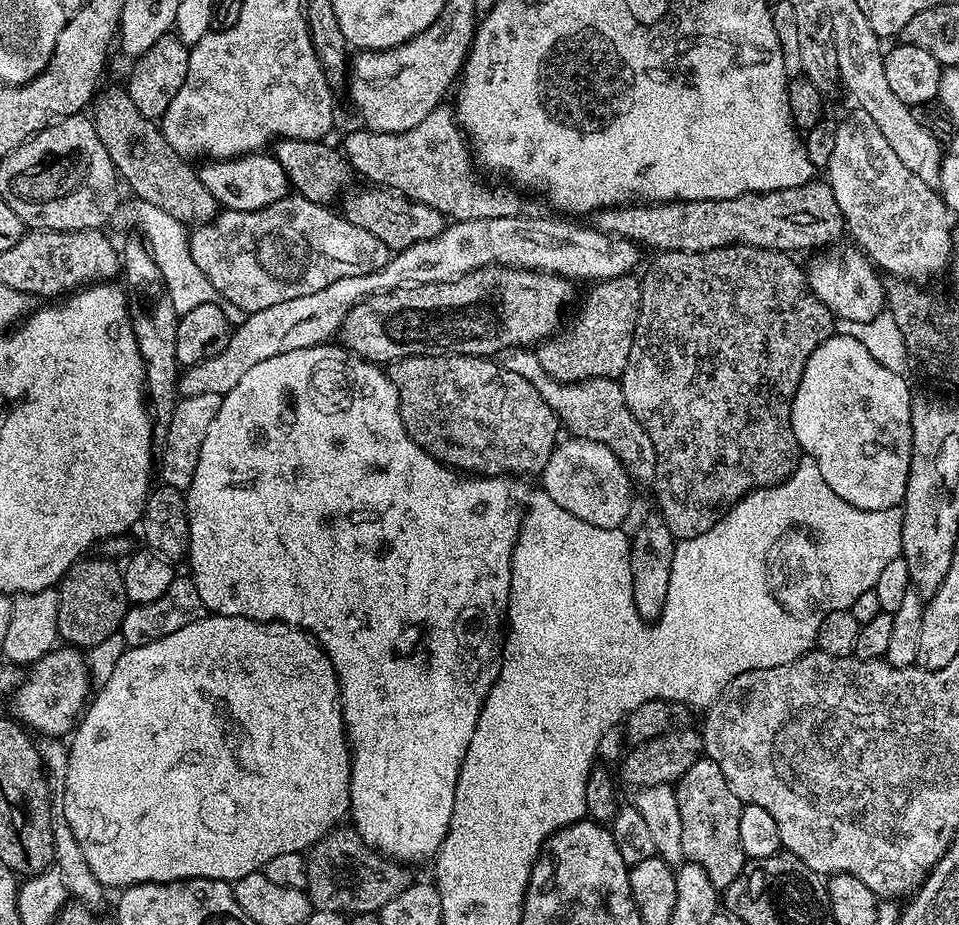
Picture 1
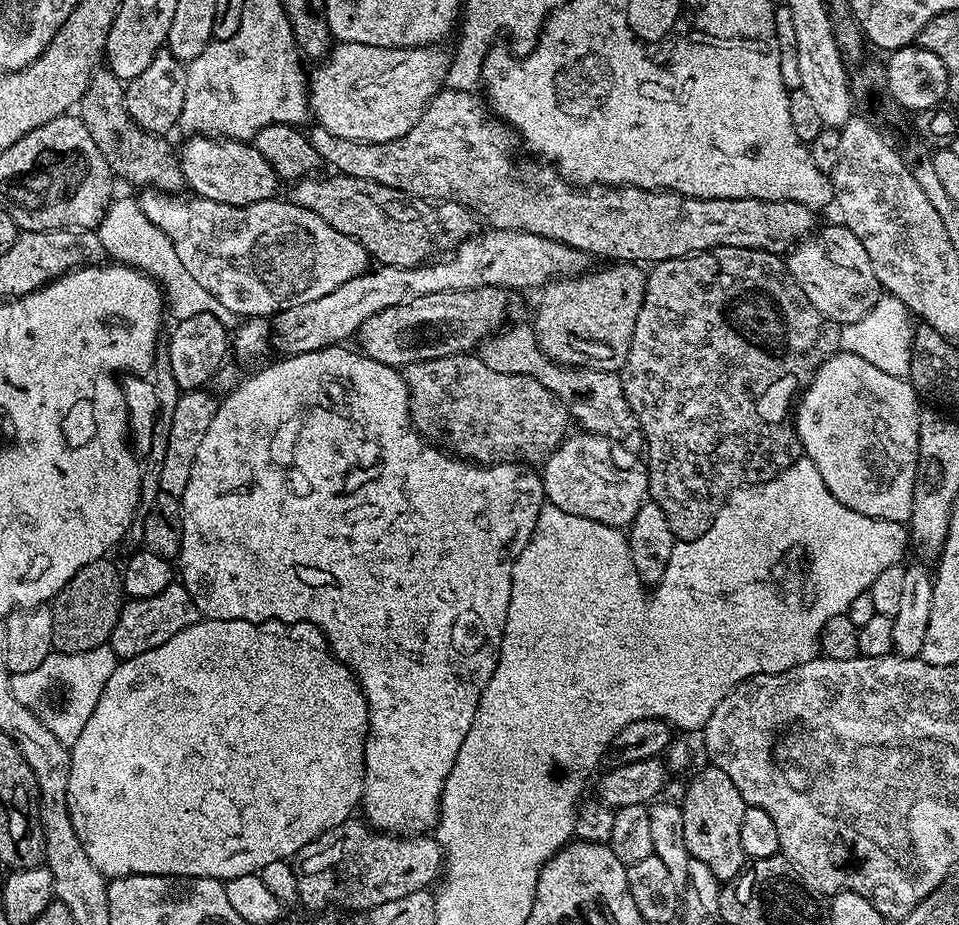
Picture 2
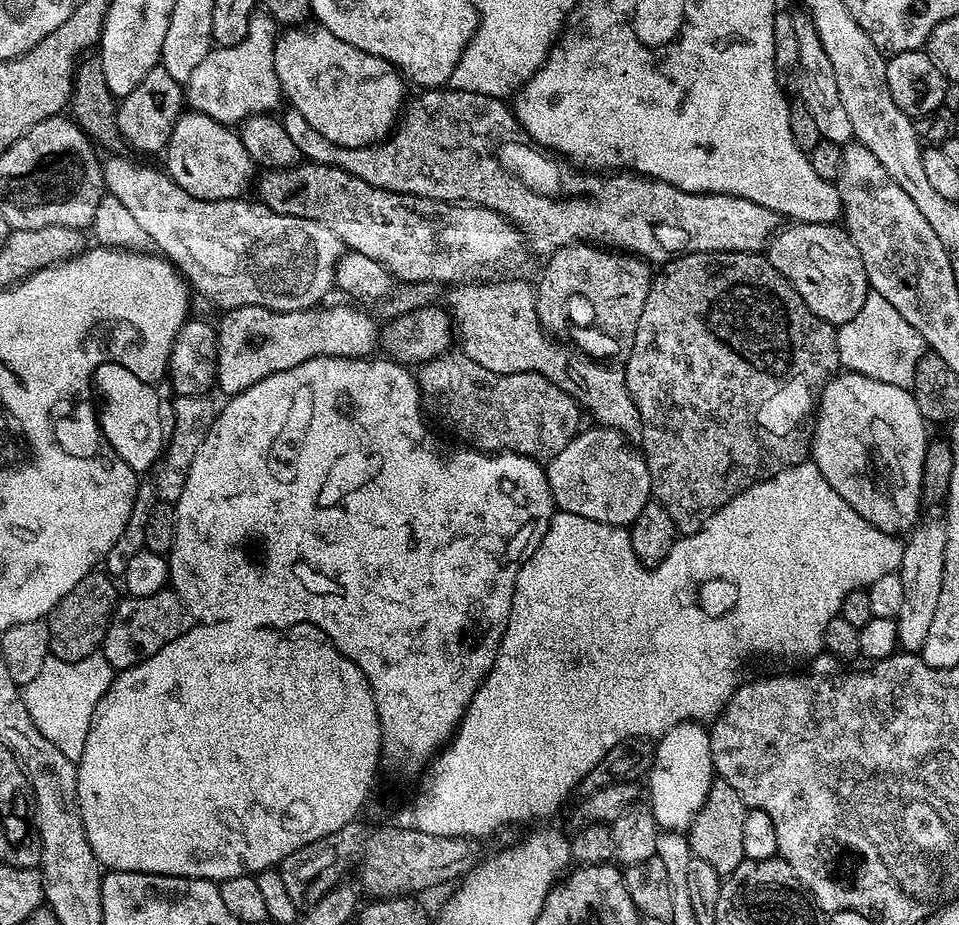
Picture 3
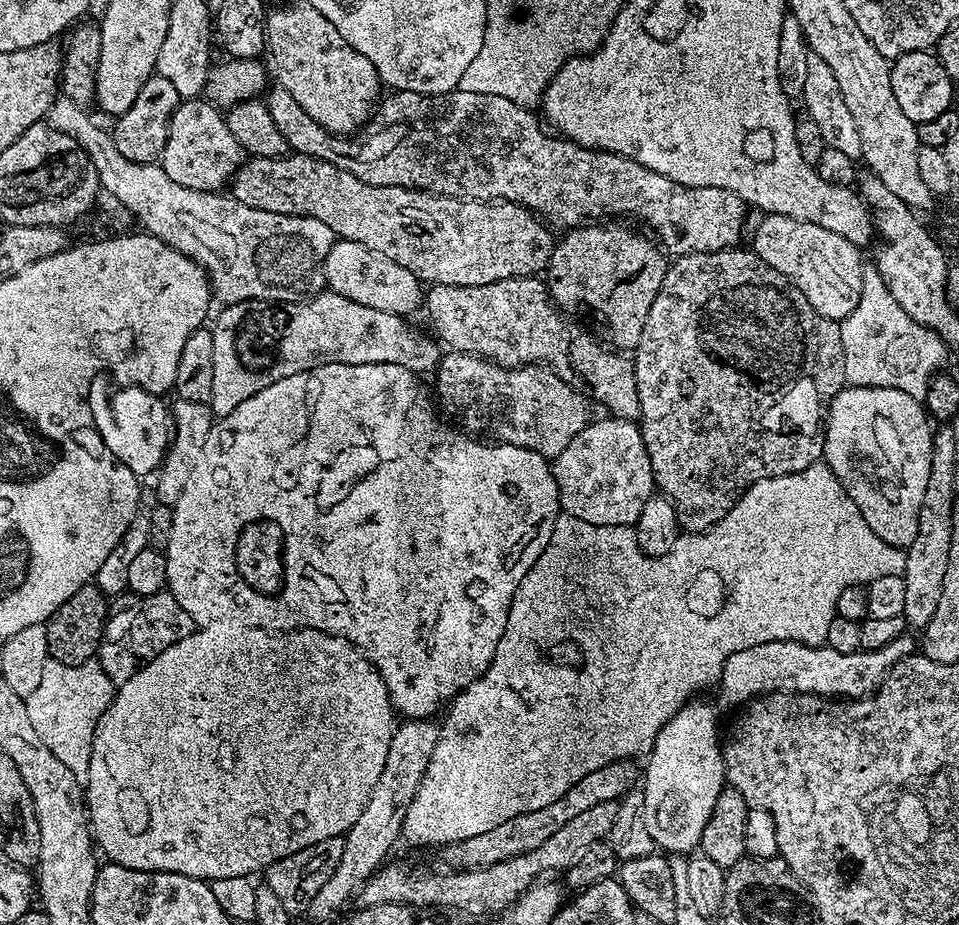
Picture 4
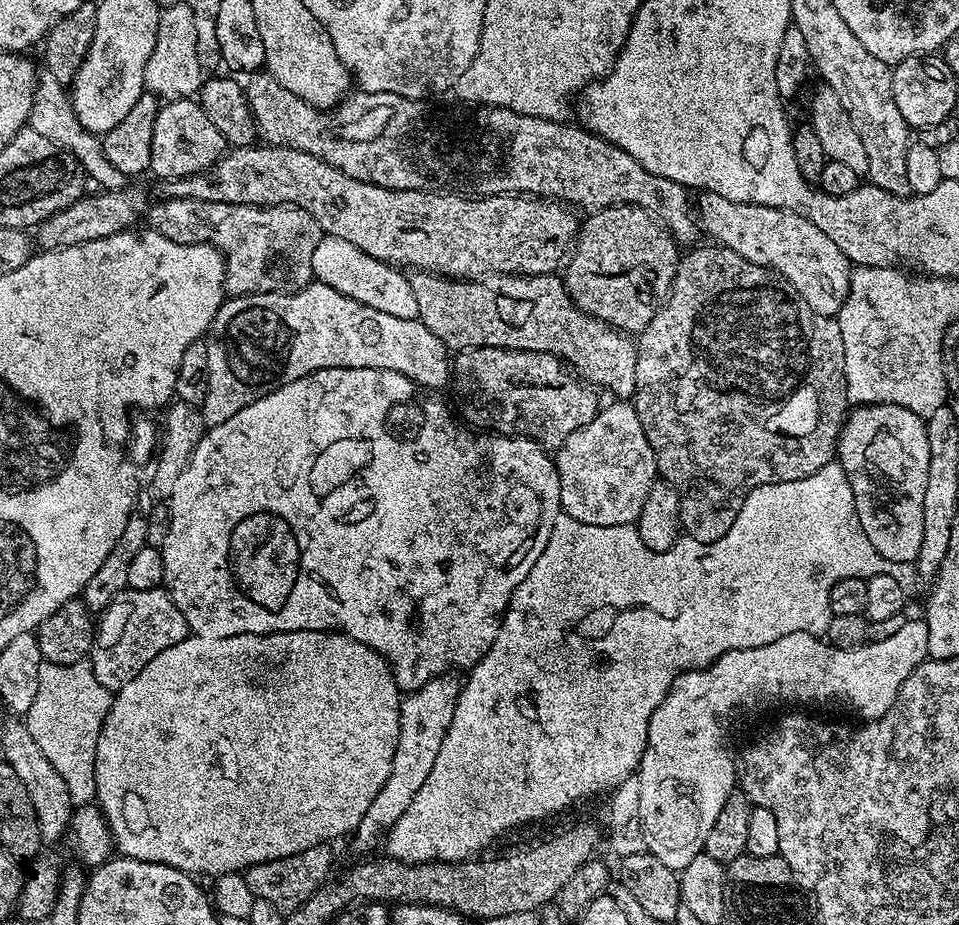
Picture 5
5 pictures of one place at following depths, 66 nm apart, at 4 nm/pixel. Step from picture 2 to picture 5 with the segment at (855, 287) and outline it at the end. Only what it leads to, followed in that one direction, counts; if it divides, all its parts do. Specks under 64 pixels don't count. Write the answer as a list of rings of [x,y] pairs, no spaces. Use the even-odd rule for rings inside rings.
[[[701,191],[699,196],[698,206],[699,209],[700,206],[702,208],[700,216],[705,237],[713,236],[716,239],[713,241],[719,247],[734,250],[734,254],[746,258],[746,262],[754,262],[763,268],[771,268],[804,299],[806,306],[810,306],[810,310],[814,310],[819,316],[839,317],[850,290],[853,265],[846,258],[846,254],[842,254],[842,250],[838,250],[838,246],[830,242],[830,238],[826,238],[826,234],[818,230],[818,226],[814,226],[814,222],[810,222],[807,216],[799,216],[790,210],[778,210],[774,206],[739,204],[713,192]]]

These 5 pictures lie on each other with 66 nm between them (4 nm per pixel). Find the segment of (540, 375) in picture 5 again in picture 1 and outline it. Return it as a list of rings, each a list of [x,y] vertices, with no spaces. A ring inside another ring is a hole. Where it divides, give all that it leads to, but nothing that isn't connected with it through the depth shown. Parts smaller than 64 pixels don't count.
[[[451,354],[446,356],[408,356],[404,360],[392,361],[387,365],[386,371],[394,390],[398,390],[400,417],[406,434],[410,434],[412,441],[422,450],[426,450],[426,454],[430,454],[442,464],[447,464],[449,468],[461,474],[475,474],[480,478],[485,476],[521,478],[520,476],[532,476],[535,472],[536,475],[543,473],[546,462],[550,462],[550,454],[558,443],[556,435],[562,432],[562,425],[557,420],[554,410],[550,410],[550,406],[546,406],[546,402],[542,402],[542,394],[538,394],[538,390],[534,390],[534,386],[530,386],[530,382],[526,382],[526,378],[518,378],[518,374],[506,370],[503,363],[482,356],[454,356]]]

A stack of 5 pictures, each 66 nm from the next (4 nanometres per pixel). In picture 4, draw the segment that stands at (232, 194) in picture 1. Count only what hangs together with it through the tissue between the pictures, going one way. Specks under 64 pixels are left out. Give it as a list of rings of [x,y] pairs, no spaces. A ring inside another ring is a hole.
[[[203,98],[181,99],[169,120],[165,146],[158,161],[166,174],[170,174],[174,182],[178,182],[178,186],[214,192],[223,189],[240,169],[246,153],[242,146],[238,146],[234,134],[230,134],[224,117],[217,105]]]

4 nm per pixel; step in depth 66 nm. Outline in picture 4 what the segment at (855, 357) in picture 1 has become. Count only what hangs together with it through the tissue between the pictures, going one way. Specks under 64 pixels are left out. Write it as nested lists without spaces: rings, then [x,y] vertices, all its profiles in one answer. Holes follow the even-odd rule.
[[[845,386],[826,404],[824,422],[823,463],[842,482],[842,490],[854,498],[854,506],[862,510],[866,526],[894,548],[905,550],[918,534],[918,514],[922,514],[922,498],[932,480],[932,427],[925,405],[902,390],[871,388],[870,386]]]

